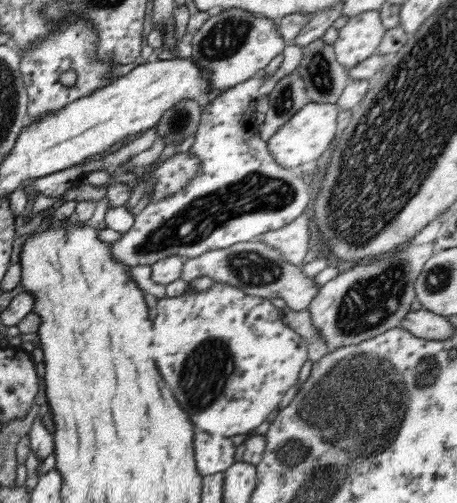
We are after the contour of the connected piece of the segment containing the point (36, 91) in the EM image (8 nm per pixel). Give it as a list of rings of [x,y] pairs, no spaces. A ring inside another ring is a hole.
[[[72,20],[66,24],[60,36],[46,40],[44,44],[34,44],[28,53],[22,55],[21,72],[23,73],[23,82],[27,91],[28,113],[30,121],[34,118],[44,116],[46,112],[54,112],[61,106],[68,104],[72,100],[78,100],[82,96],[88,96],[100,86],[110,84],[108,73],[114,69],[114,65],[104,65],[94,59],[93,44],[96,37],[93,34],[93,28],[89,26],[88,34],[82,32],[82,26],[76,26],[78,20]],[[68,69],[74,69],[78,74],[78,81],[71,88],[63,88],[58,84],[58,77],[62,72]]]

